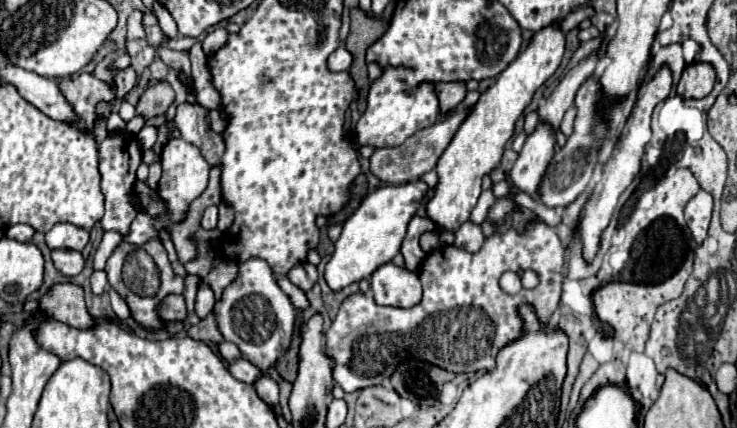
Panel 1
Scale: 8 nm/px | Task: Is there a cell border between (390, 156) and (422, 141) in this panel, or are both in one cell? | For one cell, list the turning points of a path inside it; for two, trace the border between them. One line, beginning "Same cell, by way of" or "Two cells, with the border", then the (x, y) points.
Same cell, by way of (406, 152)

